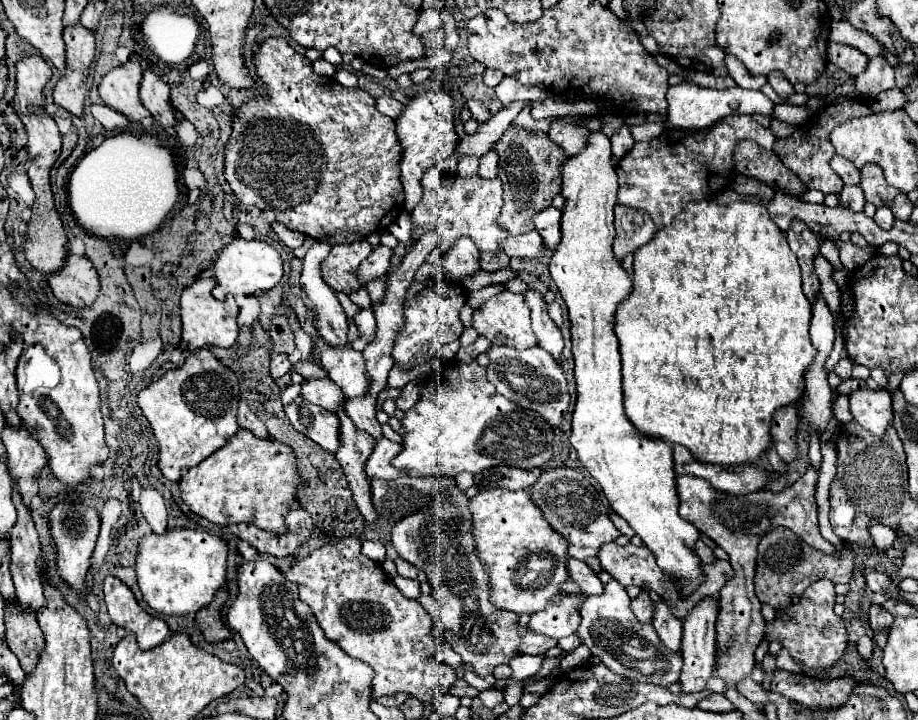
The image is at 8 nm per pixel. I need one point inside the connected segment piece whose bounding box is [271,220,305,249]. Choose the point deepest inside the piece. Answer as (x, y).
(292, 239)

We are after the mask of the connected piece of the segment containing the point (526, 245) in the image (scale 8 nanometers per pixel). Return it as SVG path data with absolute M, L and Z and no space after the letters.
M535 230L521 234L521 236L509 236L501 242L501 252L515 258L533 258L539 256L545 248L541 248L541 236L537 236Z

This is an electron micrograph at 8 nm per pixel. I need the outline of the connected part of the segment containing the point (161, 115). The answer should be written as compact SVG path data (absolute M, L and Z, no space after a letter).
M153 70L143 74L141 102L161 128L173 128L177 124L177 114L169 100L169 84L163 82Z

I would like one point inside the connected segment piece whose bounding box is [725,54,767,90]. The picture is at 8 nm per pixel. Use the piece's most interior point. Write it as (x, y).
(737, 71)

